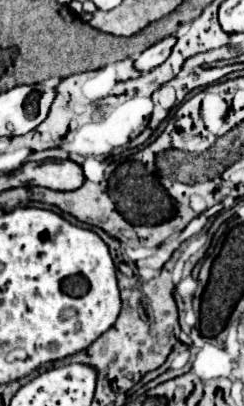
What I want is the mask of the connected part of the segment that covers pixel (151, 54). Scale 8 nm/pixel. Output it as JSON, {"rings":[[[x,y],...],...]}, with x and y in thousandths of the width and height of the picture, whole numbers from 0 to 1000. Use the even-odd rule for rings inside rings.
{"rings":[[[697,86],[697,91],[664,96],[664,101],[631,106],[615,121],[598,121],[598,126],[557,145],[549,165],[557,165],[566,175],[582,175],[582,180],[648,165],[656,155],[672,155],[672,150],[689,145],[689,135],[705,131],[705,116],[721,111],[721,101],[730,101],[730,96],[721,96],[713,86]]]}

